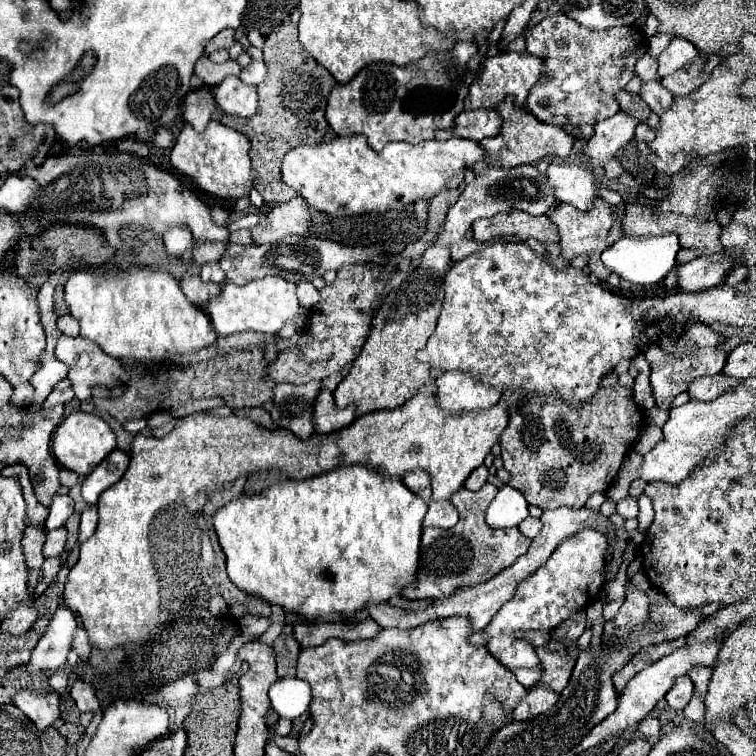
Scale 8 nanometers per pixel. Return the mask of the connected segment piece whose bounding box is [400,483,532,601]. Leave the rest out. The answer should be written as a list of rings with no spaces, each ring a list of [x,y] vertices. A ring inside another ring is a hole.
[[[486,483],[480,491],[458,489],[450,501],[458,507],[460,521],[454,529],[424,529],[420,541],[420,559],[416,581],[410,587],[404,587],[400,595],[404,599],[444,599],[460,587],[480,585],[496,577],[500,571],[514,565],[518,557],[522,557],[530,549],[530,539],[524,537],[518,527],[510,529],[492,529],[484,521],[484,511],[490,501],[496,497],[498,489]]]

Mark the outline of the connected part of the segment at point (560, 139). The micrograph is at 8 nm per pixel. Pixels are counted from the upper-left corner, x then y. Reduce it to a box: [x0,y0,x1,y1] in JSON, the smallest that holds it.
[480,97,574,169]

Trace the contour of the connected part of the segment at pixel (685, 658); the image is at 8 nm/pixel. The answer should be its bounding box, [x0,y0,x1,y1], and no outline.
[572,639,720,755]

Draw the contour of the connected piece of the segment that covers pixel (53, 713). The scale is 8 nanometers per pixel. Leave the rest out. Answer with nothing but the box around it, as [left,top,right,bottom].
[12,689,60,729]

